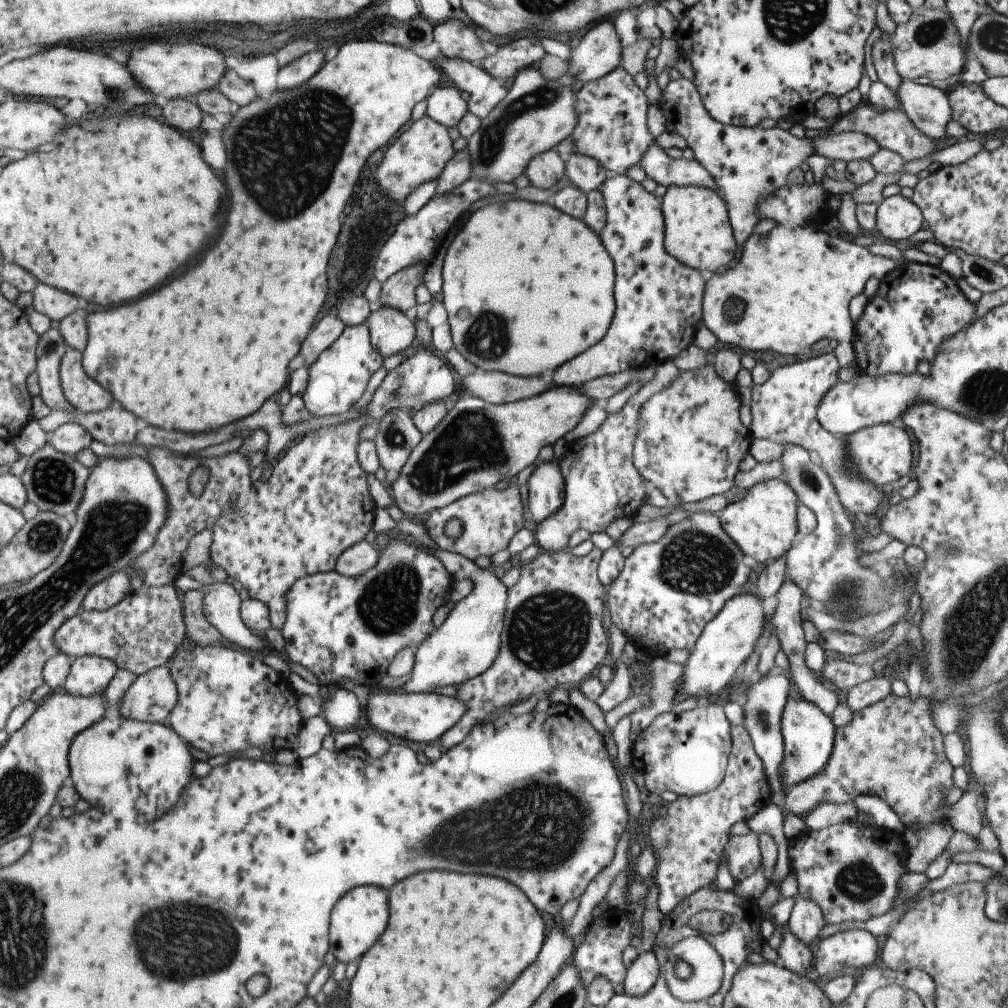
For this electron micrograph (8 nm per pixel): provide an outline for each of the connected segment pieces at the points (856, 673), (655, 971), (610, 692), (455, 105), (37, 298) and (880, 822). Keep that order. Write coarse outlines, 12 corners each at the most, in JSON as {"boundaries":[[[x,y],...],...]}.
{"boundaries":[[[831,658],[821,672],[835,689],[875,678],[871,666]],[[640,951],[618,989],[637,998],[660,972],[652,951]],[[627,661],[615,663],[614,678],[595,700],[602,713],[627,702],[630,672]],[[441,86],[427,98],[425,115],[456,127],[468,112],[457,88]],[[36,283],[30,305],[49,320],[77,310],[71,294]],[[869,795],[853,800],[877,829],[899,834],[901,821],[883,800]]]}

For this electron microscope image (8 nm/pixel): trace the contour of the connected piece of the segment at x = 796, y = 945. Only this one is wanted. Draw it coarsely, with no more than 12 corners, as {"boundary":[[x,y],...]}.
{"boundary":[[781,925],[779,965],[804,976],[811,969],[811,953]]}

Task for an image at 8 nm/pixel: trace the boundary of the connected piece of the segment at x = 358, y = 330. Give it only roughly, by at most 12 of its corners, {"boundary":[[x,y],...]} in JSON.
{"boundary":[[365,323],[306,367],[312,417],[344,414],[383,358]]}

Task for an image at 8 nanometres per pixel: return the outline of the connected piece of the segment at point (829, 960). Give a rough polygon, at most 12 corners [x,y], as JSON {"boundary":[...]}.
{"boundary":[[865,930],[823,938],[817,979],[878,962],[880,939]]}

